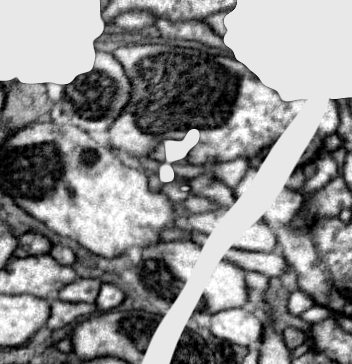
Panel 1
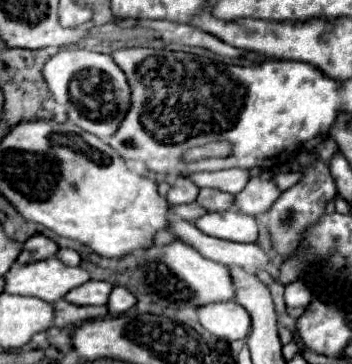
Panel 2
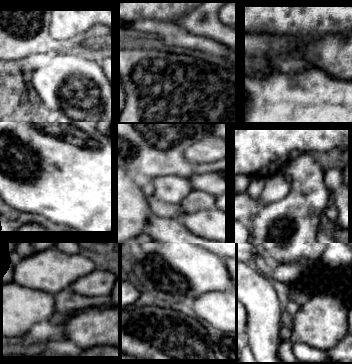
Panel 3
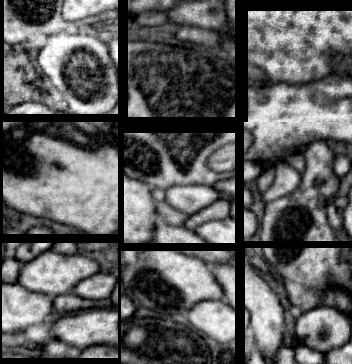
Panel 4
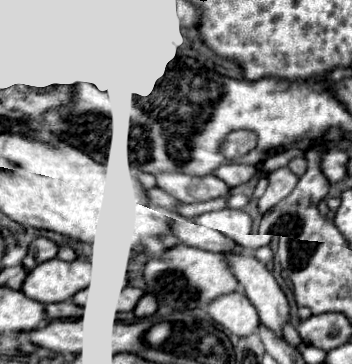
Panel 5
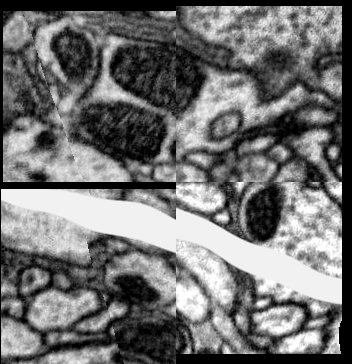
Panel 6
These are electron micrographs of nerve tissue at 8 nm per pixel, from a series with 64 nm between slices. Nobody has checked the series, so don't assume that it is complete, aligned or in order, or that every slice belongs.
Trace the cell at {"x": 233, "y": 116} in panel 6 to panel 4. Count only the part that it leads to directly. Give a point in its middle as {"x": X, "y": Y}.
{"x": 230, "y": 157}

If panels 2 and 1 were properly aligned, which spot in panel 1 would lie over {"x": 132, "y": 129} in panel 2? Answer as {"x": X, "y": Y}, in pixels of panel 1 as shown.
{"x": 118, "y": 121}

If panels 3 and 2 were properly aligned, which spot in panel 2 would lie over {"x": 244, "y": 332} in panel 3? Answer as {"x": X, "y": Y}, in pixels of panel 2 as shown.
{"x": 241, "y": 334}

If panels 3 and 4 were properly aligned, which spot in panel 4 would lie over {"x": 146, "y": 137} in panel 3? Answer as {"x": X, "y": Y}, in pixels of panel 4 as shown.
{"x": 163, "y": 146}

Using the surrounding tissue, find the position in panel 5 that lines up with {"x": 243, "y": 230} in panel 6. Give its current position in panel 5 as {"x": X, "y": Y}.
{"x": 279, "y": 266}

